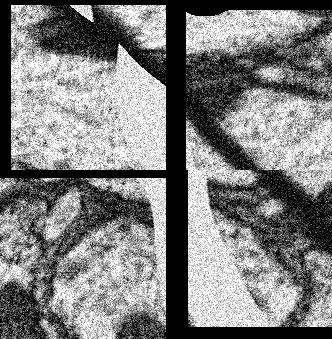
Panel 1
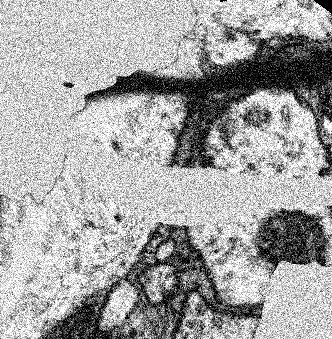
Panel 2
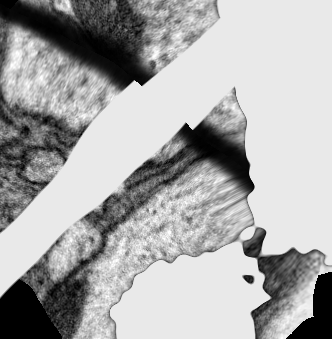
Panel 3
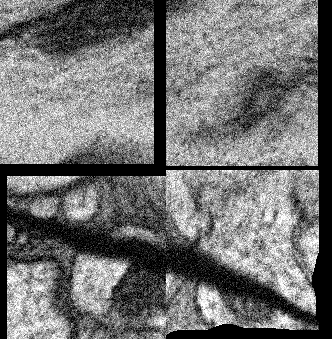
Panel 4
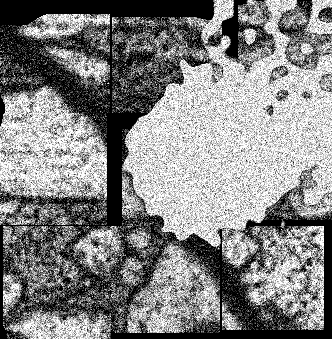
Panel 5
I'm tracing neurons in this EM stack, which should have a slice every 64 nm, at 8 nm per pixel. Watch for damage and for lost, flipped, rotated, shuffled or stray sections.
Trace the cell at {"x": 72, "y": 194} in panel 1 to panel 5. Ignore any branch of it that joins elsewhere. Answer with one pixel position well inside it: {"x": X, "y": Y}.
{"x": 230, "y": 239}

